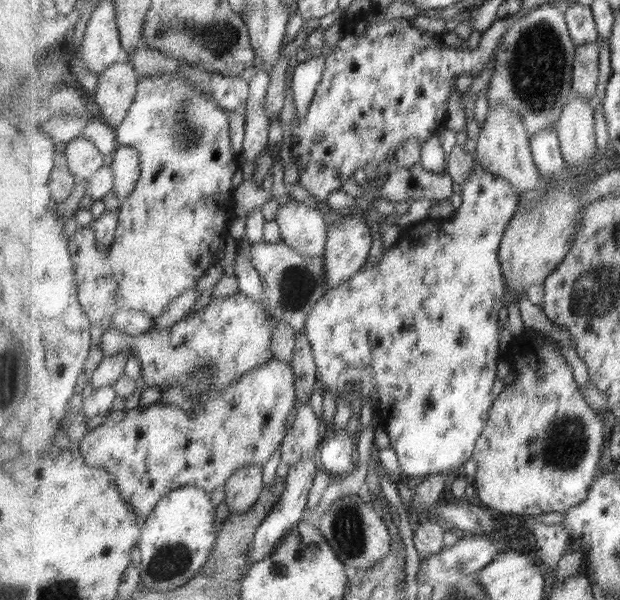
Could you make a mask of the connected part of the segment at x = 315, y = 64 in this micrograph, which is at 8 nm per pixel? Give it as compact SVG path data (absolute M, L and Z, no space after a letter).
M321 54L307 62L300 62L294 69L291 89L298 118L306 114L310 102L314 100L318 85L324 76L326 61L326 54Z

